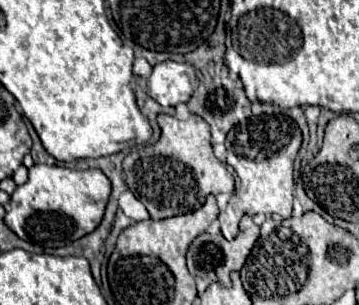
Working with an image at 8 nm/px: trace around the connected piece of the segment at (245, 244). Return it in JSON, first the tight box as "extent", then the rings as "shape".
{"extent":[187,216,259,286],"shape":[[[243,216],[241,218],[241,228],[239,228],[239,234],[235,238],[235,242],[229,242],[225,240],[221,234],[217,236],[211,236],[211,234],[199,234],[189,250],[187,250],[187,268],[193,276],[201,276],[201,278],[207,278],[207,280],[213,280],[213,282],[219,282],[223,286],[229,286],[231,280],[229,280],[229,272],[233,270],[241,270],[241,266],[245,264],[251,248],[255,246],[259,238],[259,226],[253,222],[251,216]]]}

